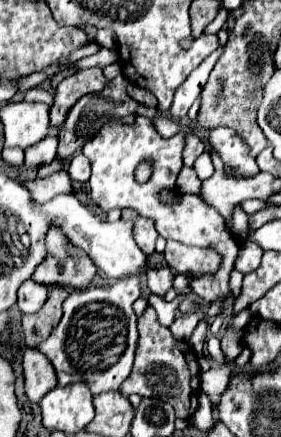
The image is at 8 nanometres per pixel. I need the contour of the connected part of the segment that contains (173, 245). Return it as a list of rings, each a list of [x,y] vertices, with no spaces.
[[[167,240],[165,262],[177,274],[215,274],[221,266],[221,254],[213,248],[189,248],[177,240]]]

